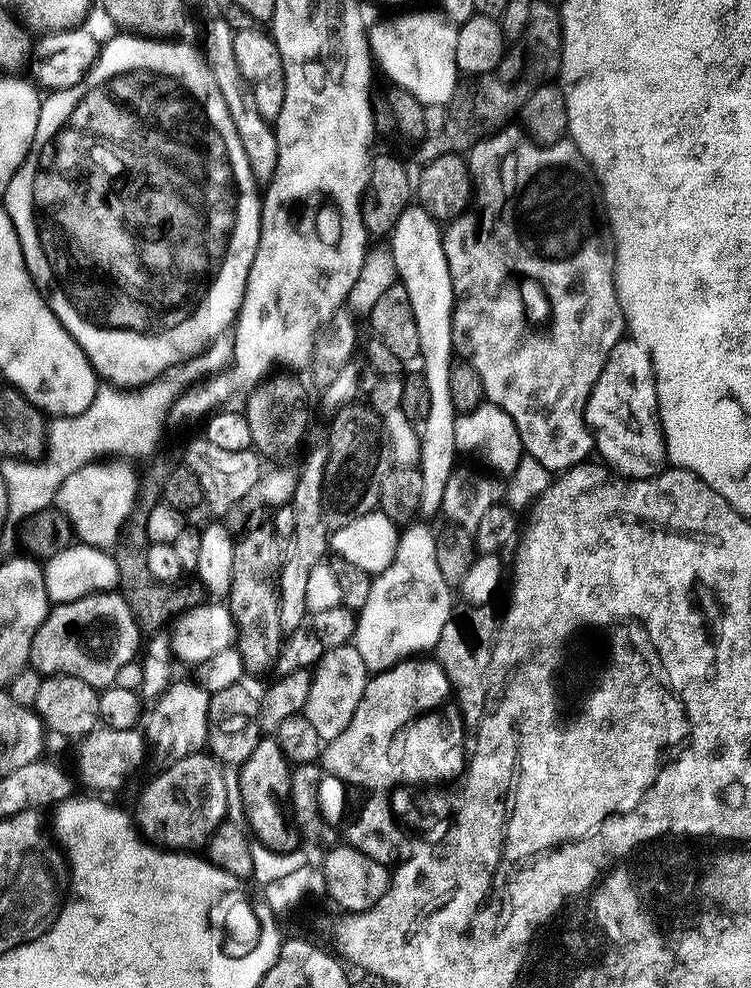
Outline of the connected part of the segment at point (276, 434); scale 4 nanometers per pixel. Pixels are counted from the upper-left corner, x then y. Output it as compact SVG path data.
M295 375L276 376L265 379L247 393L251 447L261 457L269 456L272 460L280 460L288 456L304 440L304 431L308 428L308 396L304 388L295 380Z

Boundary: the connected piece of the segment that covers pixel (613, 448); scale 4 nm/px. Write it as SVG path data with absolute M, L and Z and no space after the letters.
M622 338L610 350L610 358L606 358L606 366L594 386L584 411L584 423L588 425L593 437L594 448L599 459L615 475L623 476L629 481L650 480L663 472L666 467L666 449L664 447L664 431L660 429L660 417L656 411L656 393L658 385L652 369L652 356L648 353L648 345L639 339Z

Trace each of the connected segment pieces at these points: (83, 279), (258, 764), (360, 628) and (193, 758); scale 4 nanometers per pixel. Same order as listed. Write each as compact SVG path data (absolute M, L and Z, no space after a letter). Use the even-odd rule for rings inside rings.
M138 34L116 35L120 36L114 37L113 40L112 37L105 39L100 50L100 56L96 59L96 65L86 73L82 82L78 82L78 86L49 91L41 99L38 130L34 130L34 142L32 143L34 155L29 154L24 159L23 166L14 174L10 186L2 194L2 207L8 212L8 217L12 220L14 230L20 239L24 264L27 266L33 280L35 280L37 288L46 290L46 299L52 308L52 315L56 317L57 323L59 320L65 330L69 332L67 335L76 340L78 346L88 356L88 361L91 362L97 377L104 379L105 376L108 379L105 381L109 385L121 390L135 390L141 384L149 384L150 381L157 380L174 365L182 364L186 360L192 360L195 356L199 356L212 341L218 338L218 334L229 331L235 325L240 314L240 307L244 305L244 291L250 274L250 266L254 262L254 254L258 250L262 192L257 185L254 174L251 173L246 152L243 149L242 142L239 141L238 130L235 129L234 122L229 119L227 107L221 103L219 92L208 92L208 84L186 84L184 82L184 68L176 68L176 60L152 60L152 52L136 52L136 46L142 43L138 42ZM200 92L208 92L208 108L200 100Z
M261 738L254 754L239 765L238 789L244 807L247 827L259 843L271 851L287 853L298 848L298 833L290 819L290 801L286 787L290 779L290 763L276 738Z
M408 526L399 533L399 544L397 546L396 556L393 558L393 562L387 569L381 572L373 579L370 586L370 594L366 598L366 606L362 606L358 609L358 615L356 619L356 629L354 635L354 643L358 654L362 654L362 662L366 662L369 673L375 674L378 672L385 672L387 668L393 668L395 664L399 664L401 660L407 660L409 658L419 657L427 650L435 649L438 638L442 638L442 626L446 626L448 620L453 619L454 612L452 612L452 596L454 600L454 592L450 589L450 582L443 577L442 570L439 569L438 562L436 561L436 536L434 532L428 528L412 528Z
M197 751L160 770L144 788L136 804L134 820L145 840L165 850L200 850L227 813L226 796L230 787L224 781L225 769L211 754Z

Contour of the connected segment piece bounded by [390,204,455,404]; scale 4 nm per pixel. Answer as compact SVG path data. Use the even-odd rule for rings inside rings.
M410 204L398 218L398 222L390 233L390 251L399 283L406 286L406 294L410 297L414 318L418 325L419 359L422 362L422 375L425 383L425 393L430 398L430 404L452 404L450 398L449 378L454 367L454 351L451 342L451 316L455 298L451 288L451 278L443 252L443 233L439 223L419 204Z

